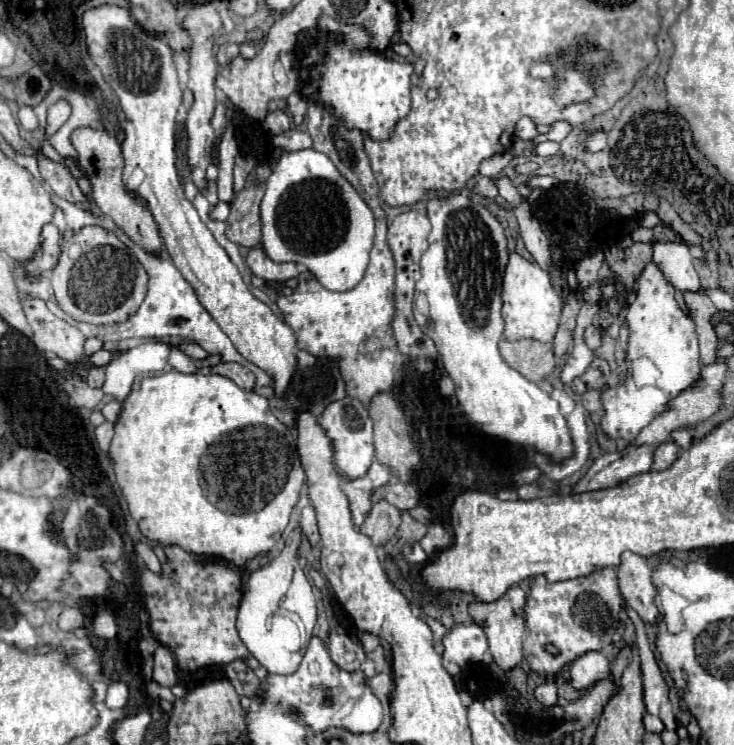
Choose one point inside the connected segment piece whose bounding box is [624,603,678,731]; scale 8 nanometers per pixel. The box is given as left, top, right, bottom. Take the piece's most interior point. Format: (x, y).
(655, 691)

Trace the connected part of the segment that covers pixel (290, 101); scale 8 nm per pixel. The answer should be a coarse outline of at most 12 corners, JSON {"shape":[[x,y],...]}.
{"shape":[[296,93],[286,99],[296,127],[302,125],[308,103]]}

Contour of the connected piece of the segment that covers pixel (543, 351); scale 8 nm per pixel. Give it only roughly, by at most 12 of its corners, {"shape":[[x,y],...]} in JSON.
{"shape":[[536,339],[500,341],[512,369],[534,383],[556,367],[552,345]]}

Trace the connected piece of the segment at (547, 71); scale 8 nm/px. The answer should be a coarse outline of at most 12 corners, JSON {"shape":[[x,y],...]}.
{"shape":[[534,63],[530,73],[550,81],[556,67],[550,63]]}

